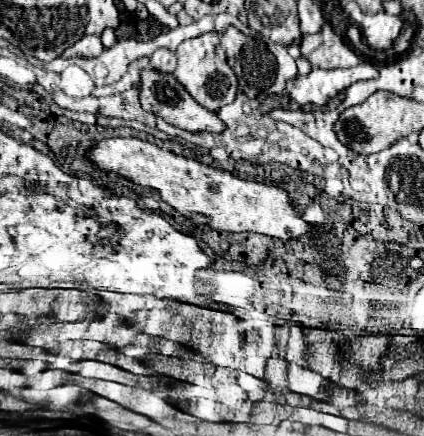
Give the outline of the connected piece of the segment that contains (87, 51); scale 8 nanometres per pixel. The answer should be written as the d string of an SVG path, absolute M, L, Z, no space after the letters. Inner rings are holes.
M85 35L83 39L79 39L73 47L69 47L61 57L69 59L69 57L85 57L85 59L93 59L99 57L103 51L101 39L97 35Z

